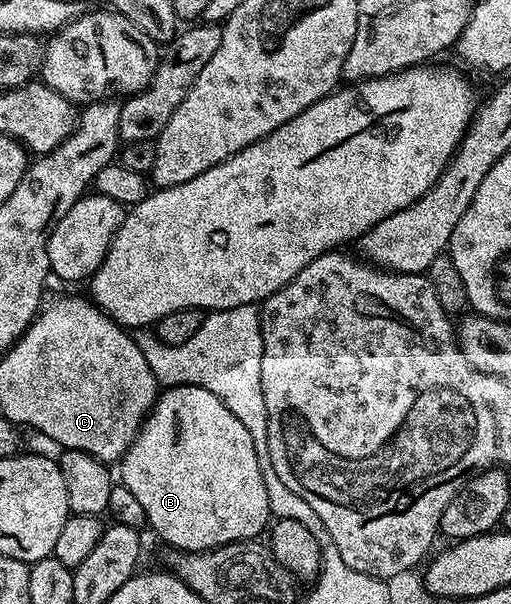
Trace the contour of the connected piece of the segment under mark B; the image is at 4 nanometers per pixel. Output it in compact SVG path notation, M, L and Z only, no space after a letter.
M166 387L158 394L153 408L149 411L149 416L141 424L140 431L133 438L133 443L127 449L127 453L119 461L121 475L119 471L120 486L131 489L132 495L143 505L145 522L148 530L153 530L159 538L166 544L166 548L175 551L210 551L216 547L222 547L228 543L244 543L258 538L257 535L270 526L271 516L267 505L267 485L263 485L263 473L259 473L259 457L255 457L255 445L251 442L251 437L247 434L247 428L239 422L239 417L215 397L215 393L207 393L207 389L198 387Z

